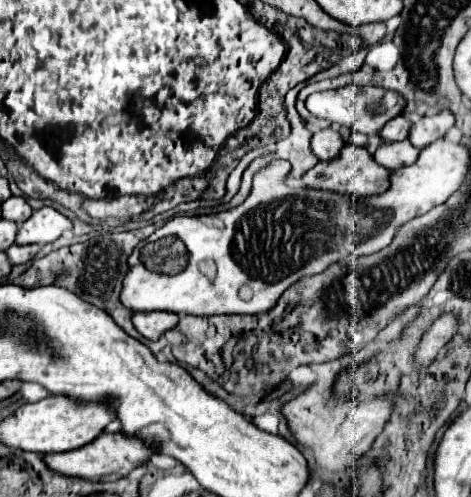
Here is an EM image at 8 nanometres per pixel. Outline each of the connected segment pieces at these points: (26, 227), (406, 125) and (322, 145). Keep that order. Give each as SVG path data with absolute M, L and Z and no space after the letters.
M42 207L34 211L32 217L20 225L16 243L18 245L28 245L28 243L46 245L56 241L68 229L72 229L72 221L66 215L58 213L54 207Z
M402 115L394 117L392 121L388 121L382 129L380 129L380 137L384 141L404 141L408 139L408 131L410 131L410 121L406 121Z
M328 127L328 129L322 129L312 135L310 147L312 147L312 153L320 161L330 161L332 157L336 157L340 153L340 149L344 147L344 141L334 127Z

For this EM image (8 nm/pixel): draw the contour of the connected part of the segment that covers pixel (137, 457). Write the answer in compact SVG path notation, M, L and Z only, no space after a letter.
M102 433L96 437L92 443L78 447L74 451L66 453L54 453L46 455L46 463L50 469L56 469L64 475L74 475L74 477L84 477L88 481L118 481L126 477L130 471L136 467L144 465L158 449L154 449L150 443L140 441L138 437L128 437L126 433Z

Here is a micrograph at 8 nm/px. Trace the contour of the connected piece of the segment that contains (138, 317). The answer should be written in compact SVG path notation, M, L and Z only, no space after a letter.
M150 311L150 313L136 313L134 315L134 327L150 341L158 341L162 333L166 333L168 329L176 327L178 323L178 315L176 313L168 313L168 311Z

